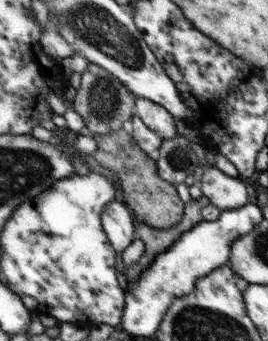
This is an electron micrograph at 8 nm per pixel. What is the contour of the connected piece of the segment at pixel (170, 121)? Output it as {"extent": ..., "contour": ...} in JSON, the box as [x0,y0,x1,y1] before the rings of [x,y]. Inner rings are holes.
{"extent":[135,98,176,139],"contour":[[[135,98],[135,114],[147,128],[161,136],[162,139],[171,139],[176,132],[175,119],[159,104],[147,98]]]}

